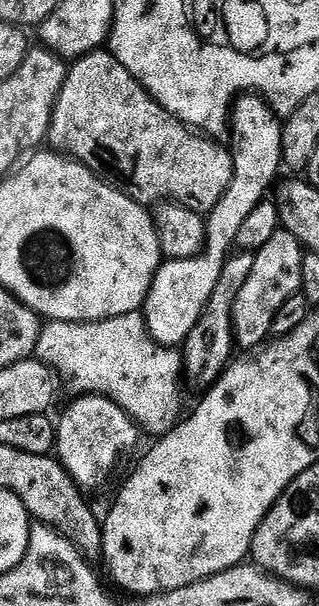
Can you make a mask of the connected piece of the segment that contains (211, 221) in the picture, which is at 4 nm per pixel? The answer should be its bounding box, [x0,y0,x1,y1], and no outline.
[143,92,284,347]

